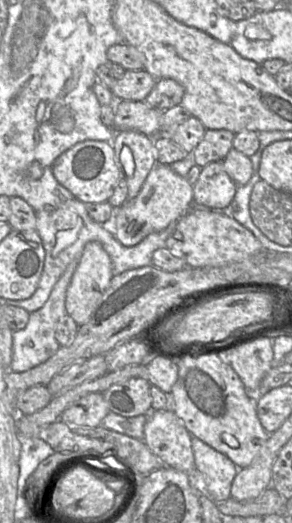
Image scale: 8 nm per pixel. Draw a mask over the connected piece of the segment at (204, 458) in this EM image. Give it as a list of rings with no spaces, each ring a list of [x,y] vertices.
[[[191,436],[191,446],[195,469],[202,476],[206,494],[214,502],[231,498],[231,485],[241,468],[195,436]]]

